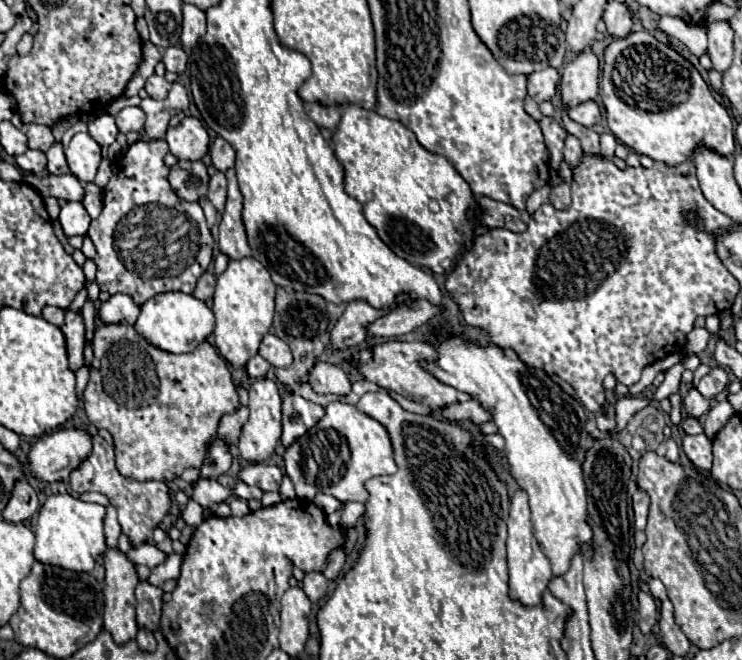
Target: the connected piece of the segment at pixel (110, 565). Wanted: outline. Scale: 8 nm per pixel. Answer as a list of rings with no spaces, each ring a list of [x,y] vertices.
[[[107,550],[105,552],[105,630],[111,632],[113,640],[117,644],[127,644],[127,640],[133,640],[137,634],[137,622],[135,622],[135,586],[139,578],[135,572],[135,564],[125,558],[119,550]]]

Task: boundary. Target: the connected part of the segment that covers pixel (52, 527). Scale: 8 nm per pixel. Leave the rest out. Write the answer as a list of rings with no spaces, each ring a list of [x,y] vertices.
[[[71,494],[49,496],[39,510],[39,520],[35,526],[35,558],[43,564],[67,568],[73,572],[91,572],[97,556],[107,550],[103,518],[105,508],[99,504],[83,502]]]

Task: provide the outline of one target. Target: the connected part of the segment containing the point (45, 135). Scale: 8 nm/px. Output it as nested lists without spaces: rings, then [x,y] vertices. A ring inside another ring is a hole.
[[[23,124],[21,130],[29,138],[29,148],[37,148],[41,152],[47,152],[51,148],[51,144],[55,142],[49,126],[43,126],[43,124]]]

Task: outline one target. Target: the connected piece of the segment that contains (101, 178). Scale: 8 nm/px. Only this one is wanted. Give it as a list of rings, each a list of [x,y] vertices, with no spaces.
[[[103,158],[101,164],[99,164],[99,172],[97,172],[95,184],[97,184],[99,188],[105,188],[107,182],[109,182],[109,178],[111,178],[111,162],[109,162],[107,158]]]

